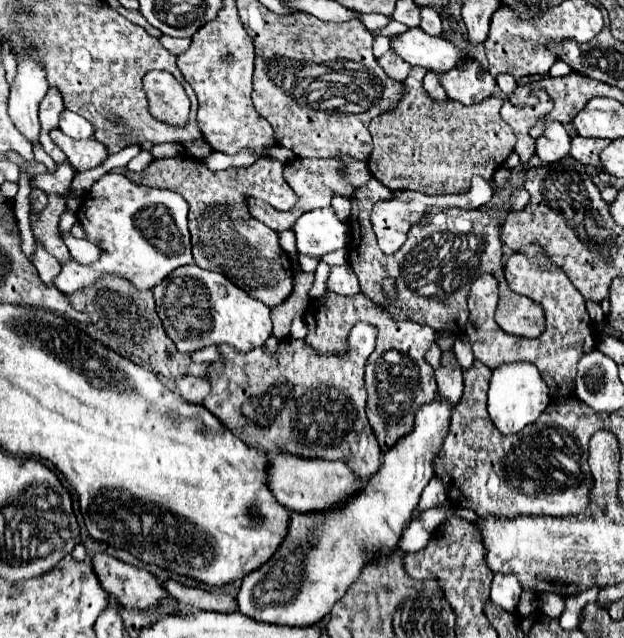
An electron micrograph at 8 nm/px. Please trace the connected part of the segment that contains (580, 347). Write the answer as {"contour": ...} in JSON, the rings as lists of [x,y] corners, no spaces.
{"contour":[[[522,249],[522,253],[514,253],[510,261],[506,263],[506,281],[512,291],[526,295],[534,301],[538,301],[544,307],[546,313],[546,331],[538,339],[518,337],[512,333],[506,333],[496,321],[494,313],[498,307],[498,281],[484,273],[480,275],[468,295],[468,325],[466,333],[474,349],[474,357],[482,361],[486,367],[496,369],[502,363],[514,363],[514,361],[530,361],[538,367],[542,379],[548,383],[552,397],[570,397],[574,395],[574,379],[576,379],[576,365],[578,361],[594,351],[596,347],[596,335],[594,335],[594,321],[590,319],[582,295],[574,289],[570,279],[558,269],[556,265],[550,265],[546,257],[542,257],[540,249]]]}

